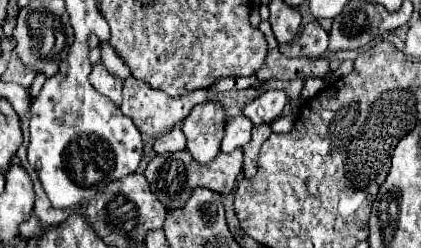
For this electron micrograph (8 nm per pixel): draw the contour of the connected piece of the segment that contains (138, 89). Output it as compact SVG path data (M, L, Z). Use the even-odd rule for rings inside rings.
M129 76L125 80L125 86L123 86L123 104L121 104L121 110L123 110L125 116L129 116L137 124L137 128L141 132L149 134L151 138L157 138L163 132L171 130L175 124L183 122L183 118L191 112L191 108L195 104L207 102L209 96L211 96L211 92L207 88L201 88L201 90L195 90L193 94L185 94L181 98L169 98L165 92L153 90L149 84L145 84L145 82L135 80L133 76Z

